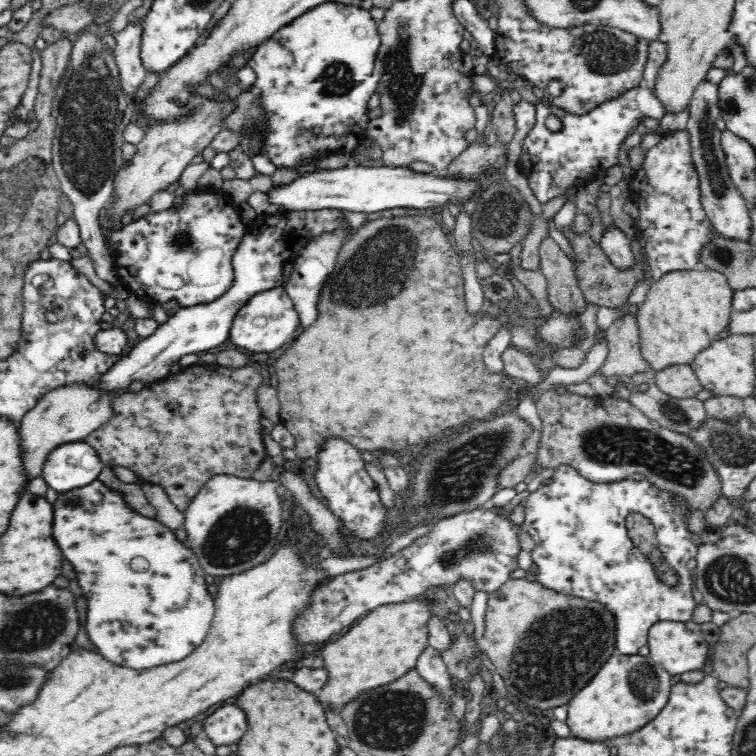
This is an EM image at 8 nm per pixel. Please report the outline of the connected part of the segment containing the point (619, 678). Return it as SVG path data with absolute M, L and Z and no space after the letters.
M612 654L600 672L568 703L566 724L576 738L602 742L646 726L668 702L672 675L650 656Z

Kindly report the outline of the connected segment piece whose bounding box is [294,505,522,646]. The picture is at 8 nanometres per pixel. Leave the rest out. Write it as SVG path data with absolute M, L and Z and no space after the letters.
M496 505L478 507L471 509L470 512L460 512L453 517L439 520L427 534L419 536L410 546L402 548L400 552L390 558L373 566L331 577L314 590L314 596L310 598L312 608L294 620L294 632L296 632L298 642L308 646L310 646L310 642L314 642L314 646L326 644L334 634L338 634L342 628L350 626L354 620L358 620L364 614L373 611L374 608L419 598L420 594L434 590L438 586L456 584L458 578L459 580L462 578L469 580L476 591L487 592L488 595L496 592L511 579L512 572L518 568L518 554L522 550L522 546L520 546L522 524L514 524L508 517L509 515L502 509L498 509Z

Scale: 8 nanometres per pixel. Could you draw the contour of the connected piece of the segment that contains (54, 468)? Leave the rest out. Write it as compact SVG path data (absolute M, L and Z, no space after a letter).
M84 440L70 442L50 452L41 476L60 494L90 485L104 466L98 452Z

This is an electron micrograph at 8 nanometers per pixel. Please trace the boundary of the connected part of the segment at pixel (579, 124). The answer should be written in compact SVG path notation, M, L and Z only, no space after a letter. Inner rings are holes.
M641 86L622 92L622 96L608 100L582 116L554 105L544 105L543 99L539 99L534 107L536 122L524 138L519 170L541 203L547 203L571 188L584 186L593 179L603 178L608 168L618 165L620 144L642 123L642 118L647 116L660 120L666 114L664 105L651 94L650 89ZM550 114L560 118L562 126L559 131L553 132L546 127L544 122Z

